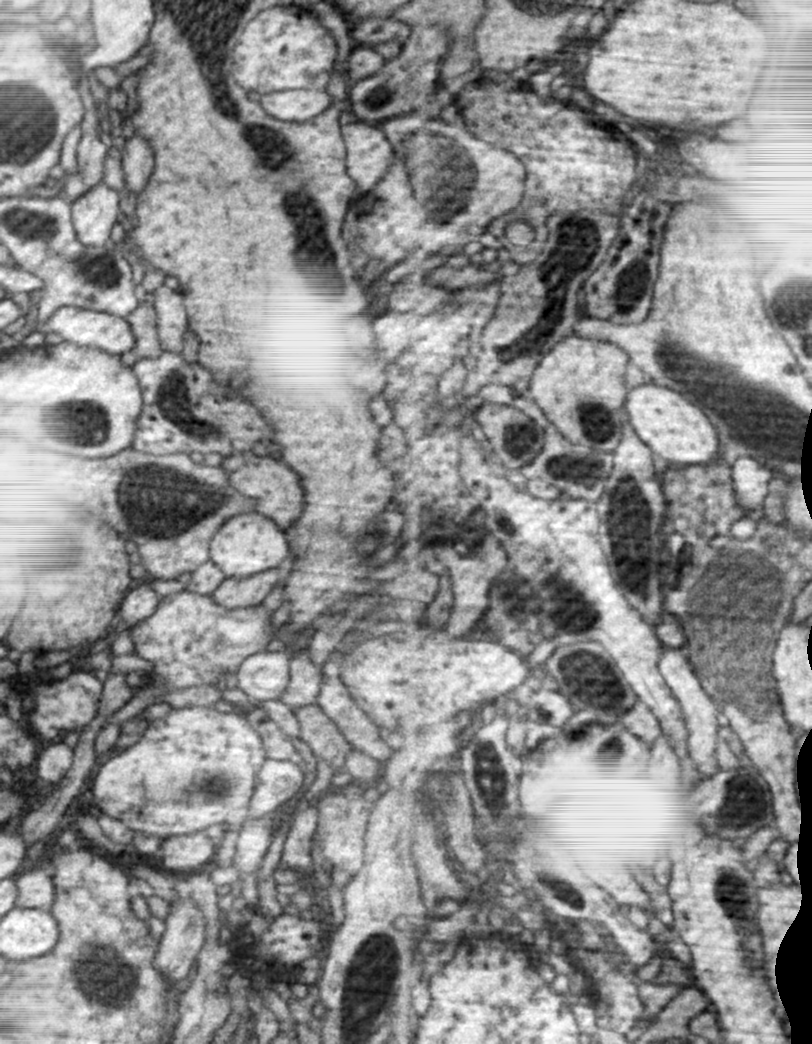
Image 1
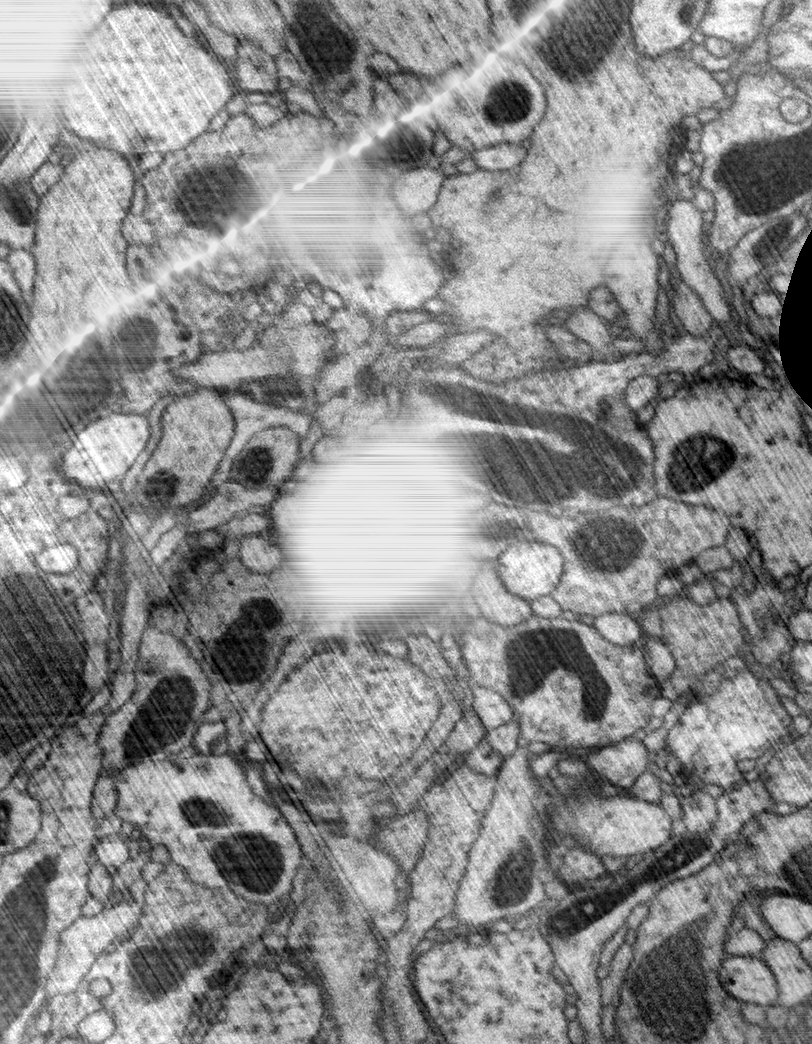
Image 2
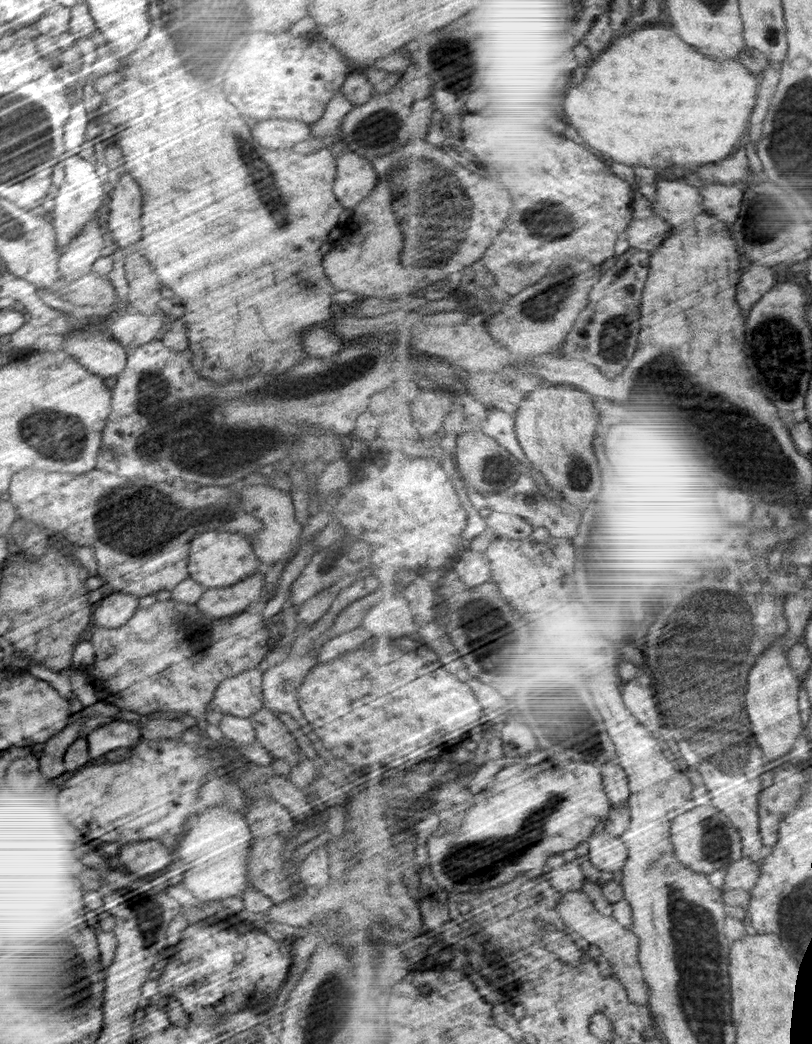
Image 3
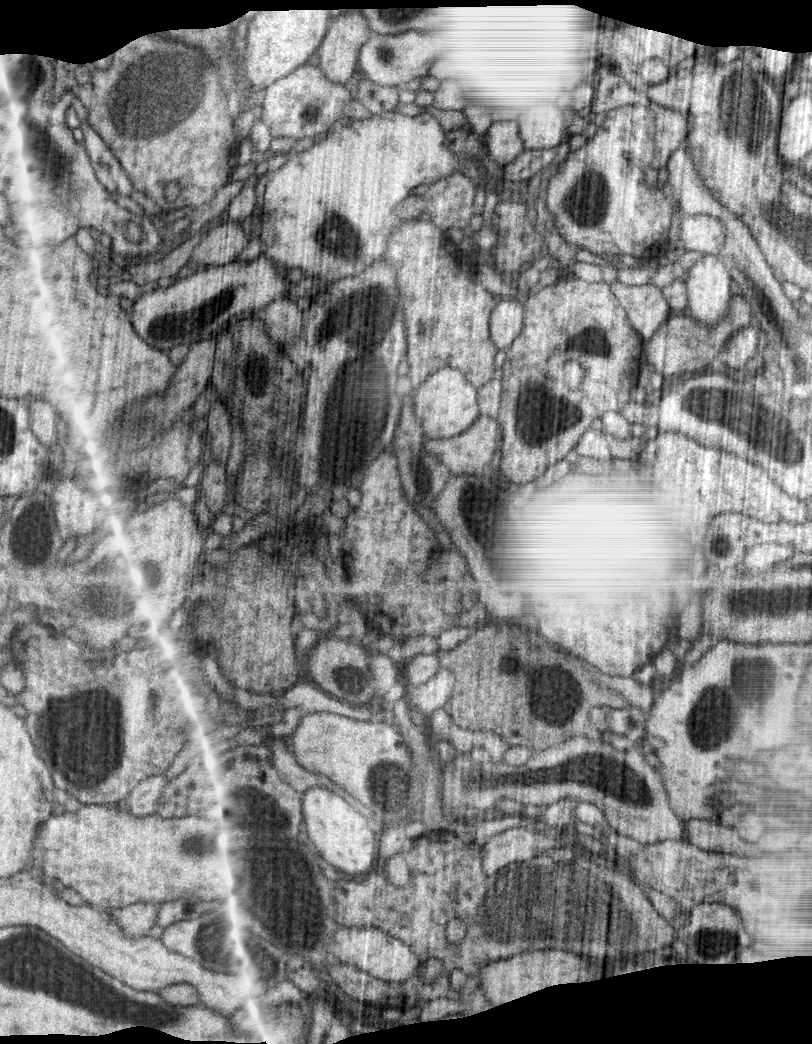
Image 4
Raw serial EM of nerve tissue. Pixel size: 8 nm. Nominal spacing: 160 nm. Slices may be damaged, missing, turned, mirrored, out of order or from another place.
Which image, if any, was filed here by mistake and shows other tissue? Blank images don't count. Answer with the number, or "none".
none

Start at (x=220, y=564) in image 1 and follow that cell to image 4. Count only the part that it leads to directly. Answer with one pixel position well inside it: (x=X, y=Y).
(x=447, y=404)

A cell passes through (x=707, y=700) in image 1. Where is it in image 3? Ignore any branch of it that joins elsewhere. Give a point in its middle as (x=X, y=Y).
(x=641, y=700)

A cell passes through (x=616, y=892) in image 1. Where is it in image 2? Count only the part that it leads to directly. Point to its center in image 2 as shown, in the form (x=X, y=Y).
(x=77, y=944)

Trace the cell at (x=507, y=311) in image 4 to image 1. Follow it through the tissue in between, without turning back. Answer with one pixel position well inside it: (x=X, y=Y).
(x=139, y=605)

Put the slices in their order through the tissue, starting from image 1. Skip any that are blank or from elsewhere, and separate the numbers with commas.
1, 3, 2, 4

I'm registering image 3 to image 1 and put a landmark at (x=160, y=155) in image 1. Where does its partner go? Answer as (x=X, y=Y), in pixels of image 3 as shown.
(x=154, y=172)

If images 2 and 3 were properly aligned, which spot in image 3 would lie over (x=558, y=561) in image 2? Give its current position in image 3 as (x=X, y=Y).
(x=182, y=541)

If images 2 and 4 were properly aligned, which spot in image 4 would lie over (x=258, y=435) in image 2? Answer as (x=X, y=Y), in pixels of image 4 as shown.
(x=326, y=683)

